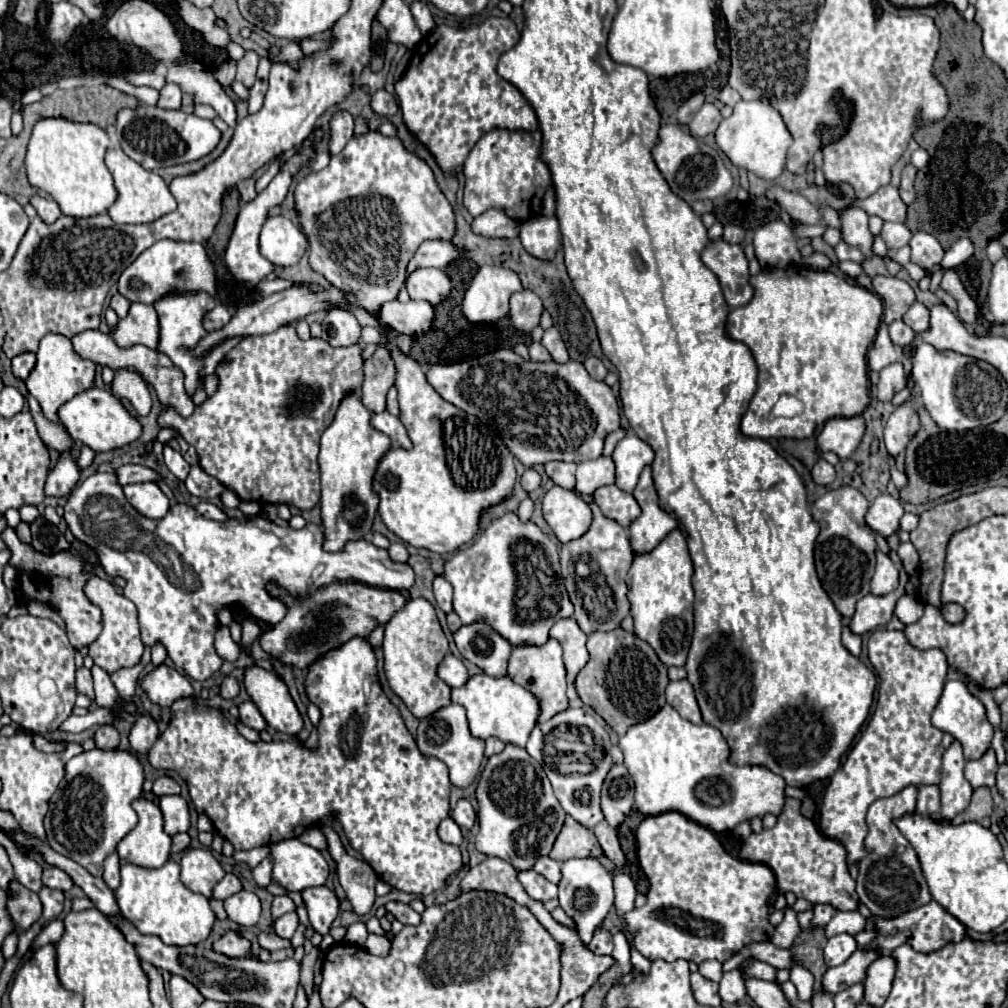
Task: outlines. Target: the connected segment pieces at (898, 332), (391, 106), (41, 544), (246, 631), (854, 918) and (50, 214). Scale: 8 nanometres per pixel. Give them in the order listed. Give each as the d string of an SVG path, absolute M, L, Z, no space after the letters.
M894 320L894 322L888 326L888 332L890 332L890 340L892 340L896 346L906 346L906 344L912 344L912 340L914 340L914 332L912 332L910 326L906 326L902 320Z
M380 89L372 94L370 108L378 116L392 116L392 114L396 114L398 104L396 104L394 94L387 92L385 89Z
M38 516L30 524L30 532L32 532L32 546L38 552L54 554L54 552L60 552L60 550L68 550L70 548L70 544L66 542L66 538L58 530L58 526L50 524L44 516Z
M250 618L242 622L242 646L244 646L244 648L248 648L258 634L260 634L258 622L254 622L254 620L250 620Z
M836 912L834 918L826 926L826 936L836 936L840 932L846 934L858 934L864 930L864 916L860 912Z
M34 196L32 200L32 206L38 210L38 216L44 220L44 222L54 222L62 212L60 212L60 206L50 198L40 198L40 196Z

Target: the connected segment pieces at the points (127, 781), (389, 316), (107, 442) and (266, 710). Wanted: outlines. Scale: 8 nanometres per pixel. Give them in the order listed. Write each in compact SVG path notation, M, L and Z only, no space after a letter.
M92 748L68 760L66 776L50 800L44 818L46 844L58 854L78 862L93 876L102 876L104 858L136 826L138 816L130 806L142 794L144 768L140 760L120 748Z
M392 300L392 302L384 302L378 308L376 318L402 334L416 338L416 336L422 336L430 328L432 318L434 318L434 308L428 302L410 300L402 304L398 300Z
M90 388L76 394L72 400L60 406L58 416L70 438L78 444L90 446L94 452L120 448L142 436L142 424L124 408L124 404L110 390L104 388Z
M254 664L244 670L244 686L268 726L288 736L302 730L302 716L280 678Z

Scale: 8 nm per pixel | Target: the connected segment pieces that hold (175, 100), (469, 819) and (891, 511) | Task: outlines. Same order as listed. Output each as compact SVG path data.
M166 84L160 90L158 106L168 108L168 110L178 110L180 108L180 102L182 102L182 92L180 92L180 88L176 84Z
M458 800L454 812L452 812L452 818L458 826L464 826L464 828L472 828L474 822L476 822L476 812L472 808L472 804L468 800Z
M882 494L868 508L866 524L874 532L878 532L880 536L888 538L890 534L894 534L900 528L900 518L902 516L904 516L904 508L902 508L900 500L892 498L890 494Z

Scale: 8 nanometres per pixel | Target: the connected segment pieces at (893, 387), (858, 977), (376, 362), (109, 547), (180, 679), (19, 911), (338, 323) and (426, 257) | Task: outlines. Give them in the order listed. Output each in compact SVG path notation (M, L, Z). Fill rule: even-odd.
M894 362L886 368L880 370L880 380L878 380L878 400L882 402L890 402L892 396L896 392L900 392L902 388L906 388L908 380L906 380L906 374L904 374L904 368L900 362Z
M856 950L844 964L836 968L828 968L822 978L822 992L838 994L856 982L864 982L866 968L876 956L878 952L866 954L866 950Z
M378 346L378 350L364 362L364 384L362 384L362 404L370 412L382 412L386 408L386 392L394 384L396 366L386 350L386 346Z
M98 472L78 484L70 492L68 502L64 506L64 520L74 538L96 550L100 564L108 576L122 576L126 580L124 596L134 602L138 610L142 642L146 646L154 646L156 642L160 642L166 648L170 660L174 662L174 668L184 672L192 680L206 680L222 666L222 660L214 650L214 634L220 626L218 612L222 608L232 608L236 604L250 618L270 626L276 626L286 616L288 608L284 600L274 598L266 590L266 584L270 582L290 592L290 596L296 600L302 600L324 586L344 580L356 580L392 590L408 590L414 586L414 570L410 564L394 562L386 550L376 548L366 540L350 542L350 546L346 546L346 550L342 552L322 550L322 528L316 524L306 524L302 530L294 530L290 526L272 524L258 516L214 522L200 516L194 506L176 502L160 520L158 528L156 520L142 516L126 500L122 484L118 482L118 476L114 472Z
M158 666L144 678L144 690L150 696L152 702L156 702L162 708L170 708L180 698L192 698L194 690L190 680L176 672L170 666Z
M12 880L8 886L8 902L6 910L10 914L10 920L14 922L14 932L22 934L32 928L42 916L42 902L36 892L30 892L20 882Z
M330 310L322 322L322 338L332 346L350 346L360 340L360 324L352 312Z
M428 240L416 250L412 260L408 262L406 276L410 276L412 272L416 272L422 266L434 266L434 268L444 270L450 262L454 262L458 258L460 258L460 254L450 242L446 242L446 240Z

